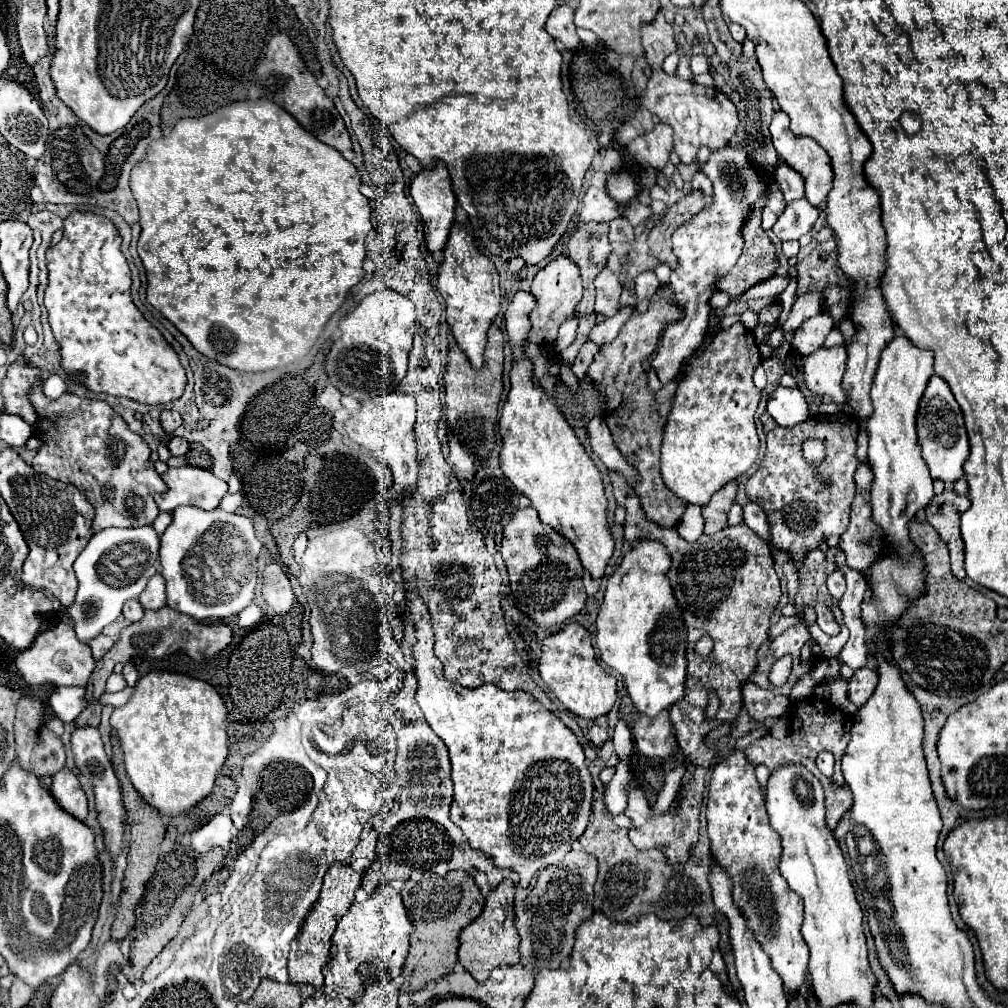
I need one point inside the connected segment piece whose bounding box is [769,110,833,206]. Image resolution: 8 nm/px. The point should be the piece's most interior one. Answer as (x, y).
(801, 153)

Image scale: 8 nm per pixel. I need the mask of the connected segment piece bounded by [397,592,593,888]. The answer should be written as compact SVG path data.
M405 592L403 596L403 602L397 604L397 612L401 614L401 620L403 622L411 622L413 628L415 628L415 646L413 646L413 658L415 658L415 676L417 676L417 702L425 714L425 720L427 724L431 726L431 730L445 742L447 750L449 750L449 758L451 758L451 780L453 780L453 802L451 802L451 820L463 830L465 838L469 840L471 848L475 850L481 850L483 854L487 854L493 864L497 868L509 868L513 872L519 874L521 878L521 886L527 888L529 882L533 880L535 872L543 870L545 866L551 866L551 864L557 864L565 858L565 854L571 850L571 844L585 832L587 828L587 822L589 822L589 814L591 814L591 800L593 800L593 780L591 780L591 774L585 766L585 756L583 756L583 748L581 744L577 742L577 736L549 710L543 710L543 706L527 692L523 690L513 690L513 692L507 692L507 690L501 690L493 684L483 684L479 688L461 688L449 680L445 680L443 676L443 670L441 670L441 660L435 656L433 652L433 644L435 644L435 638L433 638L433 628L431 628L431 616L429 616L429 610L423 602L423 598L417 594L417 592Z

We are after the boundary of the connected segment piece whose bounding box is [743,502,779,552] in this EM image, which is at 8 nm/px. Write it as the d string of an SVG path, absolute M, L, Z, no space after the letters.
M755 502L745 504L745 506L743 506L743 516L745 516L745 524L747 524L751 530L755 530L757 536L761 536L763 540L767 540L769 546L773 548L773 552L779 552L779 550L773 546L773 542L771 542L769 522L767 522L767 516L765 516L763 508L761 508L759 504L755 504Z

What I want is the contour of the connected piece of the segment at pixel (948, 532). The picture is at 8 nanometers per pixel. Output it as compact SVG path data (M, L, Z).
M947 488L943 494L933 496L929 506L925 508L927 522L937 530L937 534L949 548L951 572L959 580L965 580L965 570L963 570L965 548L963 548L961 534L959 534L959 516L969 506L971 506L969 498L957 496L951 488Z

